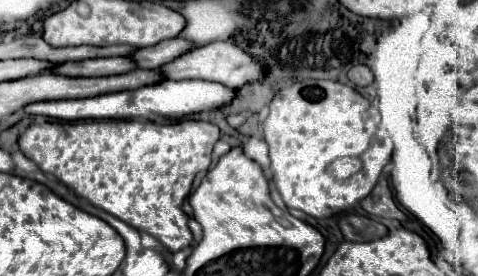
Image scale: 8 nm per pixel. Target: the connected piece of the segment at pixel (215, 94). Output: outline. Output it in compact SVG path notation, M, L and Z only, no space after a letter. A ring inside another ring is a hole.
M183 79L183 81L159 81L147 87L139 87L135 91L117 91L117 93L107 93L107 95L97 95L97 97L87 97L87 99L65 99L65 101L37 101L25 107L27 115L45 115L51 119L61 119L61 121L83 121L83 119L127 119L127 117L137 117L137 119L147 119L155 121L157 117L185 117L191 113L199 113L205 109L217 109L233 99L235 91L213 81L199 81L199 79Z

